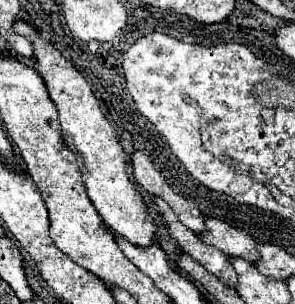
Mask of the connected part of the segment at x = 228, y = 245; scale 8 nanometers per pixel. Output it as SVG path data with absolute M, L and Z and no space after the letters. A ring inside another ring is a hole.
M206 219L206 227L208 227L208 231L200 235L200 239L204 239L204 243L214 245L228 257L242 257L250 263L260 261L258 243L248 233L244 233L224 221L218 221L218 219Z

